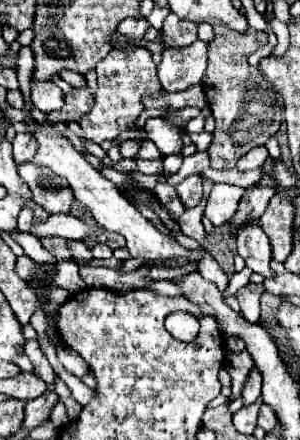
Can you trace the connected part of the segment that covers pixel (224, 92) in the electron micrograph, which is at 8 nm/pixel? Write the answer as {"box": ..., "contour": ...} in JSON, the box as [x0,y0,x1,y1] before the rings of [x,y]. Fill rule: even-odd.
{"box":[203,25,283,169],"contour":[[[215,25],[213,27],[215,39],[209,43],[209,65],[207,65],[207,73],[203,77],[203,91],[209,103],[209,109],[217,121],[215,127],[215,137],[213,143],[209,145],[207,153],[211,157],[211,167],[213,169],[233,169],[237,165],[237,161],[253,147],[257,145],[265,145],[269,137],[273,137],[283,121],[283,103],[279,99],[279,95],[275,93],[273,85],[263,77],[263,71],[259,71],[257,67],[249,65],[249,55],[255,53],[259,47],[263,47],[267,43],[267,33],[249,29],[247,33],[237,33],[231,31],[223,25]]]}

